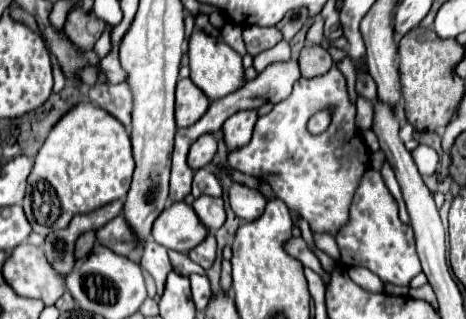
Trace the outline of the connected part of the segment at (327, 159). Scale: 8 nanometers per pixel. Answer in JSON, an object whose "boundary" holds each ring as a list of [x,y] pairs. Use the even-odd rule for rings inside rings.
{"boundary":[[[333,66],[327,74],[323,74],[323,76],[317,76],[317,78],[299,78],[297,82],[295,82],[295,86],[293,86],[293,92],[289,94],[289,98],[285,98],[281,104],[275,104],[275,108],[267,114],[267,116],[261,116],[259,120],[257,120],[257,124],[255,124],[255,132],[253,132],[253,138],[251,138],[251,142],[245,146],[245,148],[239,148],[237,152],[231,152],[229,154],[229,164],[233,166],[233,168],[237,168],[237,170],[241,170],[241,172],[245,172],[245,174],[251,174],[251,176],[261,176],[261,178],[267,178],[269,180],[269,184],[271,184],[271,188],[273,188],[273,192],[275,192],[275,196],[277,198],[281,198],[287,206],[289,206],[289,210],[295,210],[295,212],[299,212],[307,222],[309,222],[309,226],[311,226],[311,230],[313,232],[329,232],[329,234],[335,234],[347,220],[349,220],[349,206],[351,206],[351,200],[353,200],[353,194],[355,194],[355,188],[357,188],[357,184],[359,184],[359,180],[361,180],[361,176],[363,176],[363,172],[367,170],[367,166],[369,166],[369,152],[367,152],[367,148],[365,148],[365,144],[363,144],[363,140],[357,136],[359,134],[359,130],[355,128],[355,106],[349,102],[349,94],[347,94],[347,82],[345,82],[345,76],[341,74],[341,70],[337,68],[337,66]],[[327,106],[331,106],[331,110],[333,110],[333,120],[331,120],[331,126],[329,126],[329,130],[325,130],[323,134],[317,134],[317,136],[313,136],[313,134],[309,134],[307,132],[307,120],[315,114],[315,112],[319,112],[321,108],[327,108]]]}

